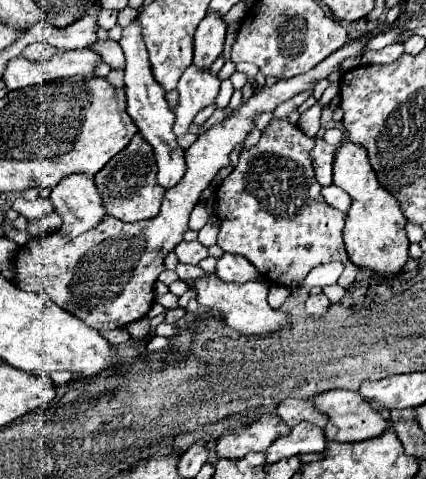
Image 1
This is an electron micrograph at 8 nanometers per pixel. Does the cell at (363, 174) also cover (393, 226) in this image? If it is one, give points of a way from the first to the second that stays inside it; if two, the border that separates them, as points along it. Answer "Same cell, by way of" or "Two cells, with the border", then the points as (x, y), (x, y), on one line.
Same cell, by way of (365, 194), (376, 197), (383, 220)

